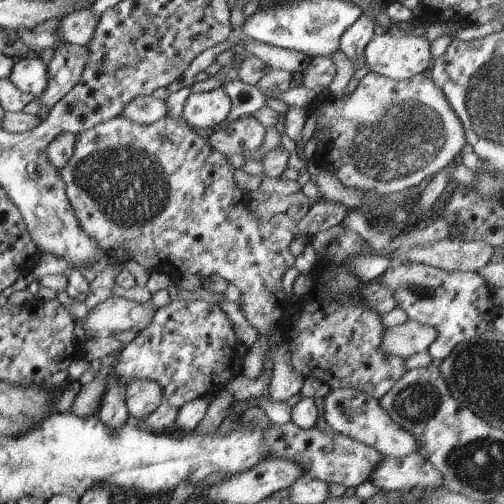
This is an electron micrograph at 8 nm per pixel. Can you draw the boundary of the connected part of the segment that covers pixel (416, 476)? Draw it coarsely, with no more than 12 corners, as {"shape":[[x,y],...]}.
{"shape":[[419,454],[382,457],[369,482],[384,493],[433,489],[442,474]]}

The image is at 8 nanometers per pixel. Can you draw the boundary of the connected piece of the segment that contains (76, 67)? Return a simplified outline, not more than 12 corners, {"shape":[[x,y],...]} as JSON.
{"shape":[[62,43],[53,48],[40,121],[77,84],[89,52]]}

